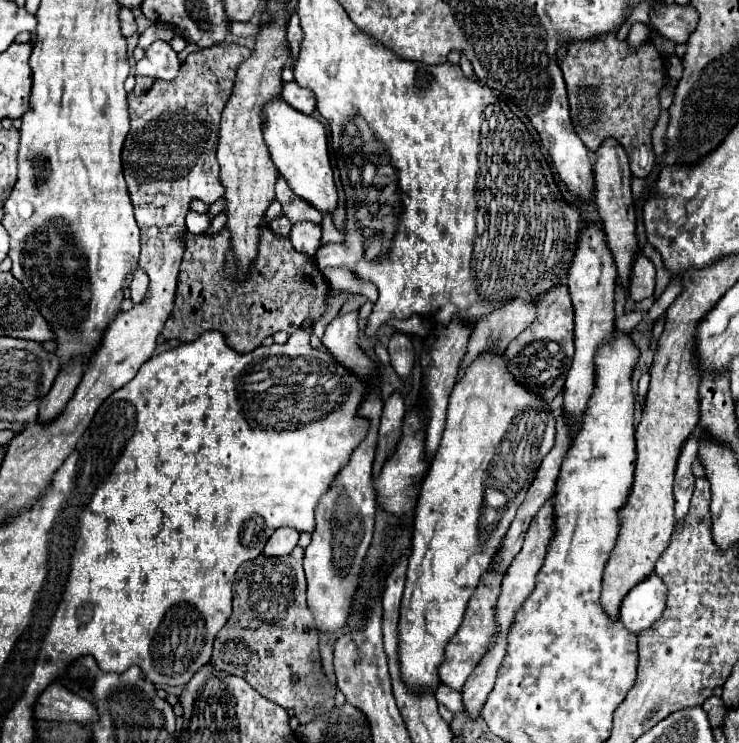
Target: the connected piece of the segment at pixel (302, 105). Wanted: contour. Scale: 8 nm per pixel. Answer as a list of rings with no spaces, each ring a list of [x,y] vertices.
[[[295,81],[285,83],[281,95],[283,95],[283,99],[285,99],[293,109],[297,109],[297,111],[301,111],[301,113],[305,113],[305,115],[311,115],[311,113],[315,111],[315,103],[317,103],[317,101],[315,101],[315,97],[313,97],[313,91],[297,85]]]

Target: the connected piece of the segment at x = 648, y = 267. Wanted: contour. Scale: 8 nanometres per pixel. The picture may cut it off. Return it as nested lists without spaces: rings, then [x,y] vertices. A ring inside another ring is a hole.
[[[641,253],[633,265],[633,277],[629,283],[629,297],[643,301],[655,291],[655,265]]]

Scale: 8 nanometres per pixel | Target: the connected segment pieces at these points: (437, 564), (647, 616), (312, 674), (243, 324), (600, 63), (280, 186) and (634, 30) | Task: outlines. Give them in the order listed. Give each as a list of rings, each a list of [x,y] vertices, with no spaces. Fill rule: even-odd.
[[[493,347],[479,353],[451,393],[443,439],[431,461],[427,477],[421,483],[415,507],[413,545],[401,601],[399,663],[403,681],[413,691],[435,691],[439,683],[437,667],[443,661],[445,645],[461,627],[465,607],[479,583],[479,577],[491,563],[517,507],[525,499],[527,489],[521,489],[521,493],[507,503],[507,509],[491,535],[485,541],[479,537],[479,519],[485,505],[485,469],[489,469],[491,457],[495,457],[505,433],[509,433],[513,417],[517,417],[517,413],[525,413],[525,409],[541,409],[541,399],[533,397],[525,385],[513,379],[509,369],[505,369],[505,353],[497,353]]]
[[[651,573],[647,581],[641,581],[641,585],[635,585],[627,593],[625,601],[621,603],[619,617],[631,633],[639,633],[663,615],[665,597],[665,583],[657,577],[657,573]]]
[[[295,547],[285,557],[265,557],[263,553],[253,561],[243,563],[237,569],[233,615],[217,633],[213,645],[211,663],[227,673],[243,677],[263,697],[279,703],[283,709],[293,709],[299,723],[309,723],[319,713],[329,713],[335,705],[335,687],[323,673],[321,655],[317,647],[317,627],[309,613],[305,599],[305,573],[303,573],[303,549]]]
[[[269,227],[261,229],[259,257],[243,283],[233,283],[223,277],[225,253],[229,251],[229,233],[221,231],[215,237],[191,235],[185,237],[185,255],[179,271],[179,285],[171,319],[163,327],[165,339],[195,341],[201,331],[223,333],[227,345],[237,353],[257,349],[265,337],[275,331],[293,333],[307,317],[317,319],[325,313],[325,297],[329,285],[313,263],[313,259],[297,253],[287,239],[279,239]]]
[[[617,31],[567,47],[561,71],[567,83],[571,123],[589,151],[597,151],[609,137],[617,139],[629,157],[631,173],[635,177],[647,177],[649,167],[653,169],[651,129],[661,113],[659,89],[665,79],[665,59],[649,41],[631,49],[627,39],[617,39]],[[643,153],[649,161],[647,167],[641,167]]]
[[[279,177],[277,185],[275,185],[275,193],[277,193],[277,201],[283,207],[283,215],[291,221],[291,223],[299,223],[299,221],[311,221],[315,225],[321,225],[323,215],[313,209],[307,201],[303,201],[301,197],[297,197],[289,185],[283,181],[283,177]]]
[[[633,23],[633,27],[631,27],[631,31],[629,31],[629,43],[633,45],[633,47],[637,47],[637,45],[641,45],[643,41],[647,41],[647,35],[649,35],[649,29],[647,29],[647,25],[643,25],[643,23]]]

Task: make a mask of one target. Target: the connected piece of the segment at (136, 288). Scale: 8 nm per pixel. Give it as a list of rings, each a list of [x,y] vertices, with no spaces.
[[[137,267],[137,269],[133,271],[131,285],[129,285],[129,291],[131,291],[131,301],[133,301],[133,303],[139,303],[139,301],[143,301],[143,297],[145,297],[145,291],[147,291],[147,285],[149,285],[147,273],[145,273],[141,267]]]

